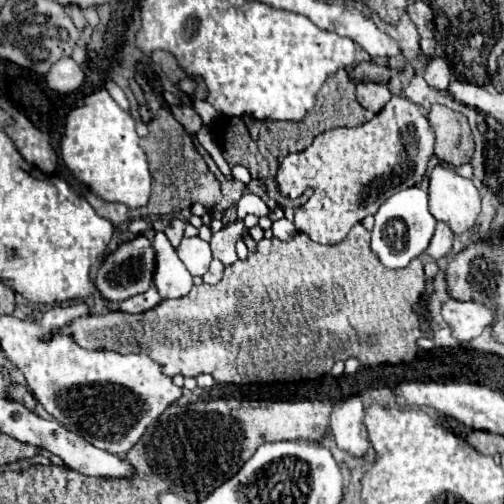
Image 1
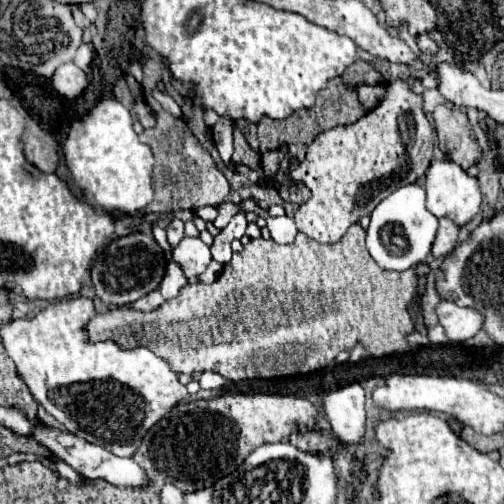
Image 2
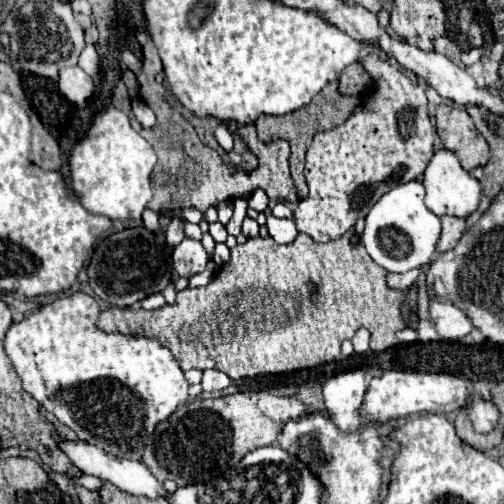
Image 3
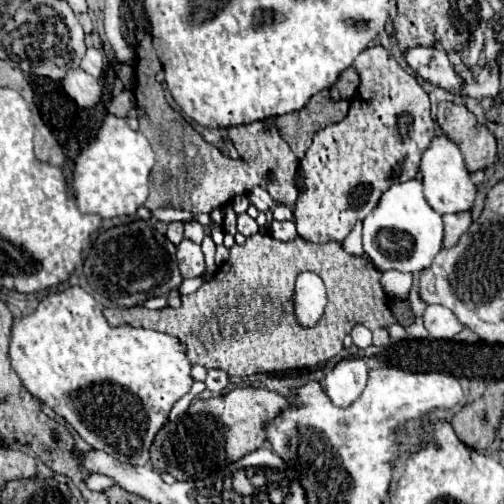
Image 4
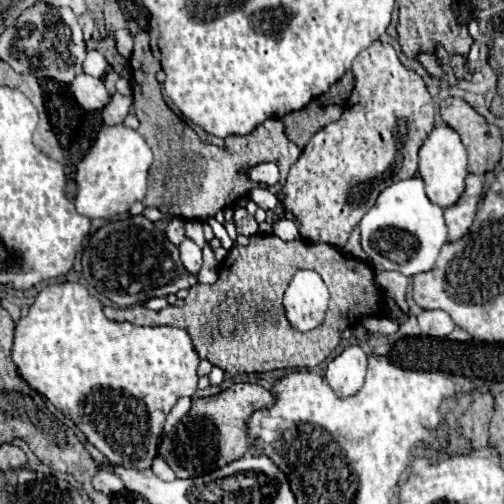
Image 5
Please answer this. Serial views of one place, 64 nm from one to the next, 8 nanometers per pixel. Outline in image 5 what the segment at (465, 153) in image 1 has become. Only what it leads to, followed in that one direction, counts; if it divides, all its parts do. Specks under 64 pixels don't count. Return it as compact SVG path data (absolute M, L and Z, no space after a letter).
M460 98L442 100L440 102L440 116L446 126L450 126L452 130L458 132L458 136L468 152L468 172L486 174L488 170L496 168L496 164L500 162L500 152L502 152L502 138L500 138L500 130L496 126L488 124L478 112L474 112L472 106L468 106Z

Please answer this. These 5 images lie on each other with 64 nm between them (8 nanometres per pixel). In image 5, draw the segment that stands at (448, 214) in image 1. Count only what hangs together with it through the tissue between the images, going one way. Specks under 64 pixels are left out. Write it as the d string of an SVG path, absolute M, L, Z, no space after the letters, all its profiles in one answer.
M436 126L432 134L426 138L426 142L420 148L420 162L418 162L418 172L426 184L426 196L430 202L434 202L440 208L450 208L454 206L466 188L466 150L460 142L460 136L448 128L448 126Z

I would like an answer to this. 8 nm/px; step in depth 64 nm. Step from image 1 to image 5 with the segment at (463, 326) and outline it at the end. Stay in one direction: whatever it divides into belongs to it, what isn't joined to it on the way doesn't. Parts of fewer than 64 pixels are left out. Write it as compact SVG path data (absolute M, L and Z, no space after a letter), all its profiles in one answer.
M424 310L418 316L418 324L428 336L434 336L434 338L444 338L456 328L454 320L444 310Z

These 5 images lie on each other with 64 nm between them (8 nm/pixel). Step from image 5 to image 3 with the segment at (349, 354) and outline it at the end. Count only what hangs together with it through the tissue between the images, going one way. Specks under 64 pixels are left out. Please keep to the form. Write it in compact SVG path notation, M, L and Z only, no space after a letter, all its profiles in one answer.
M350 370L332 376L324 384L324 404L334 422L342 432L356 432L362 426L360 406L364 402L366 382L364 370Z

